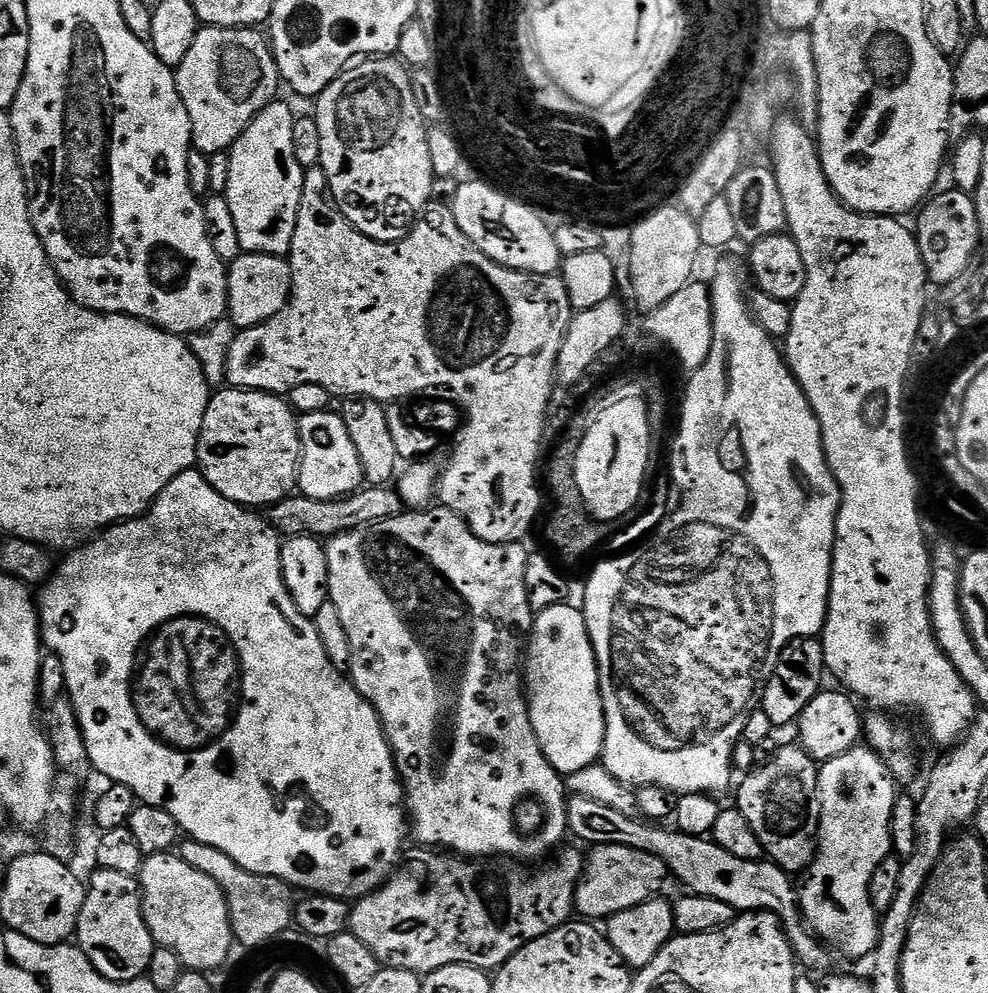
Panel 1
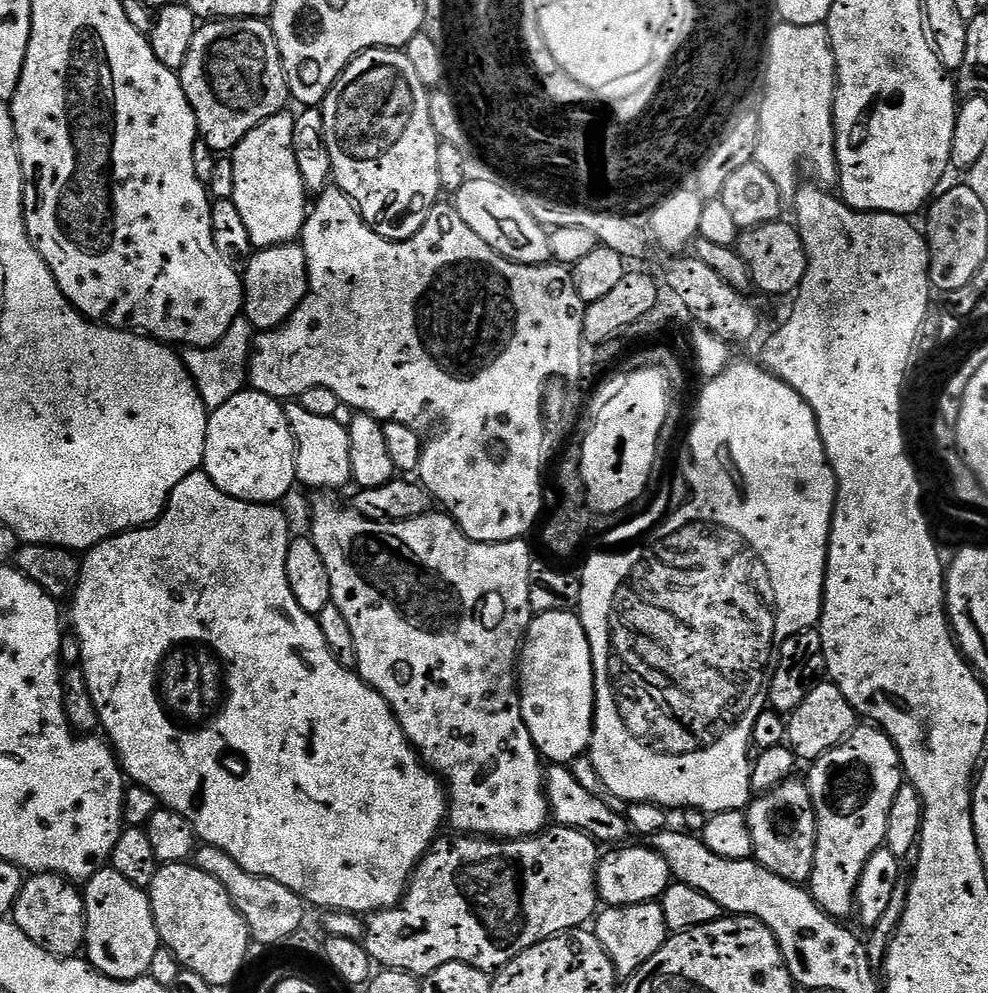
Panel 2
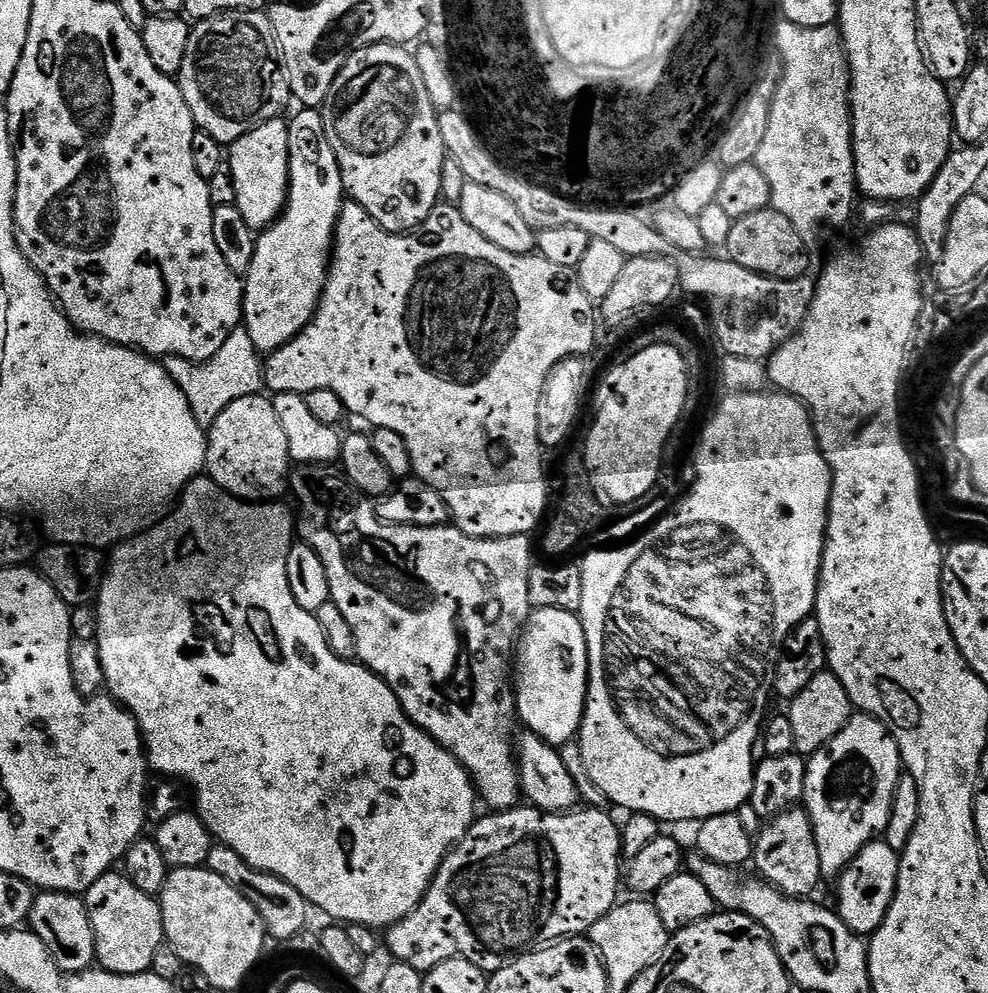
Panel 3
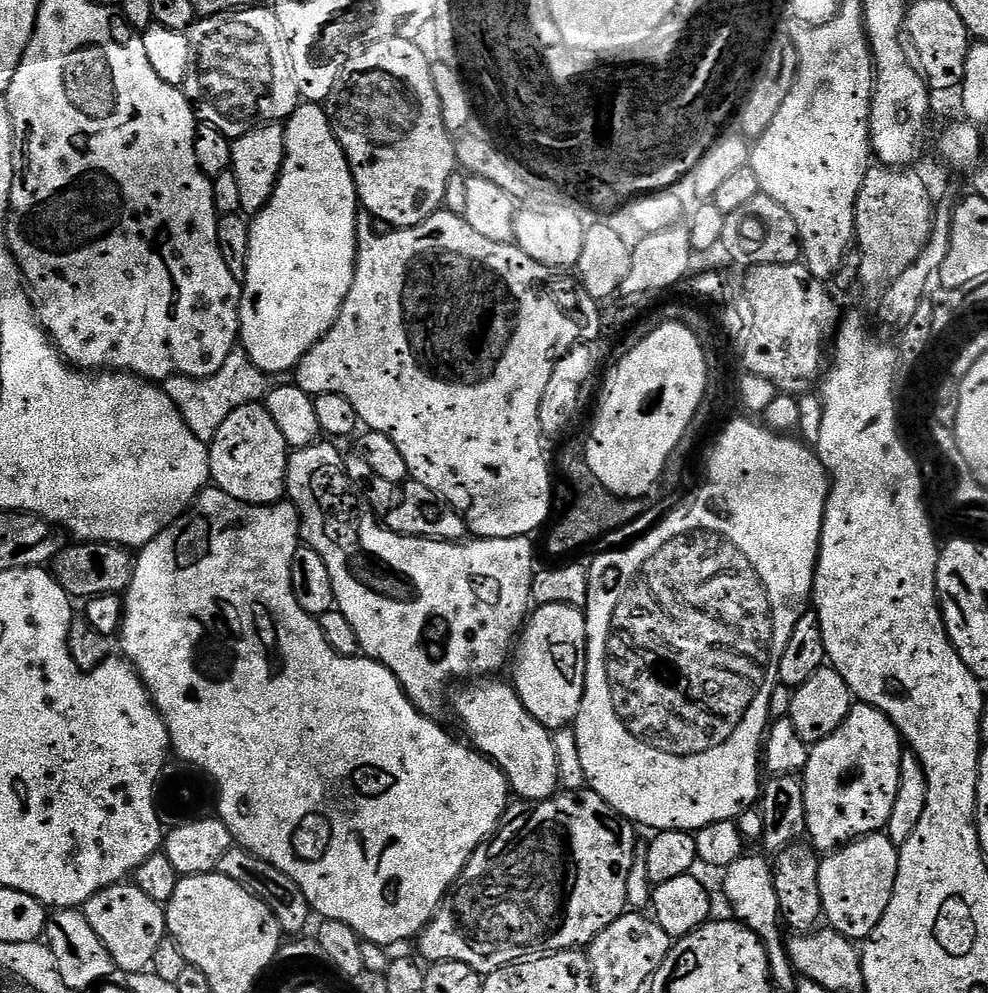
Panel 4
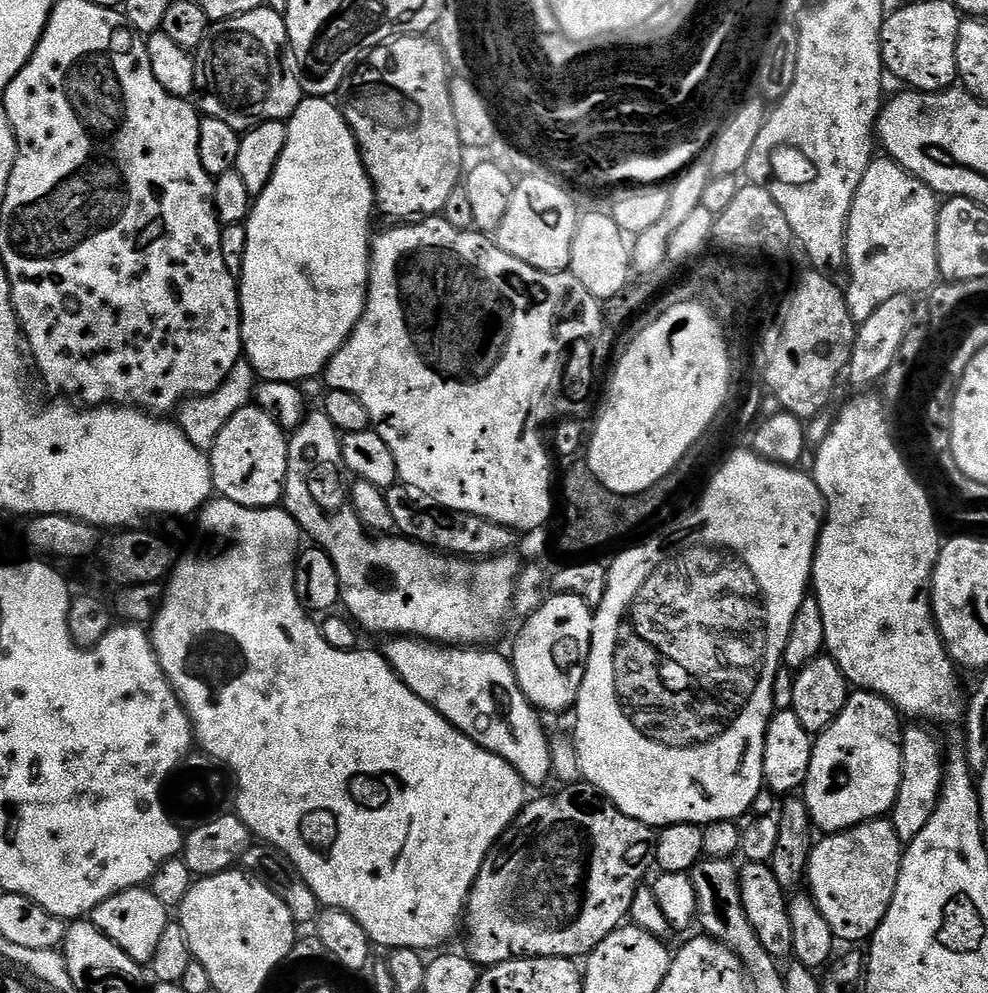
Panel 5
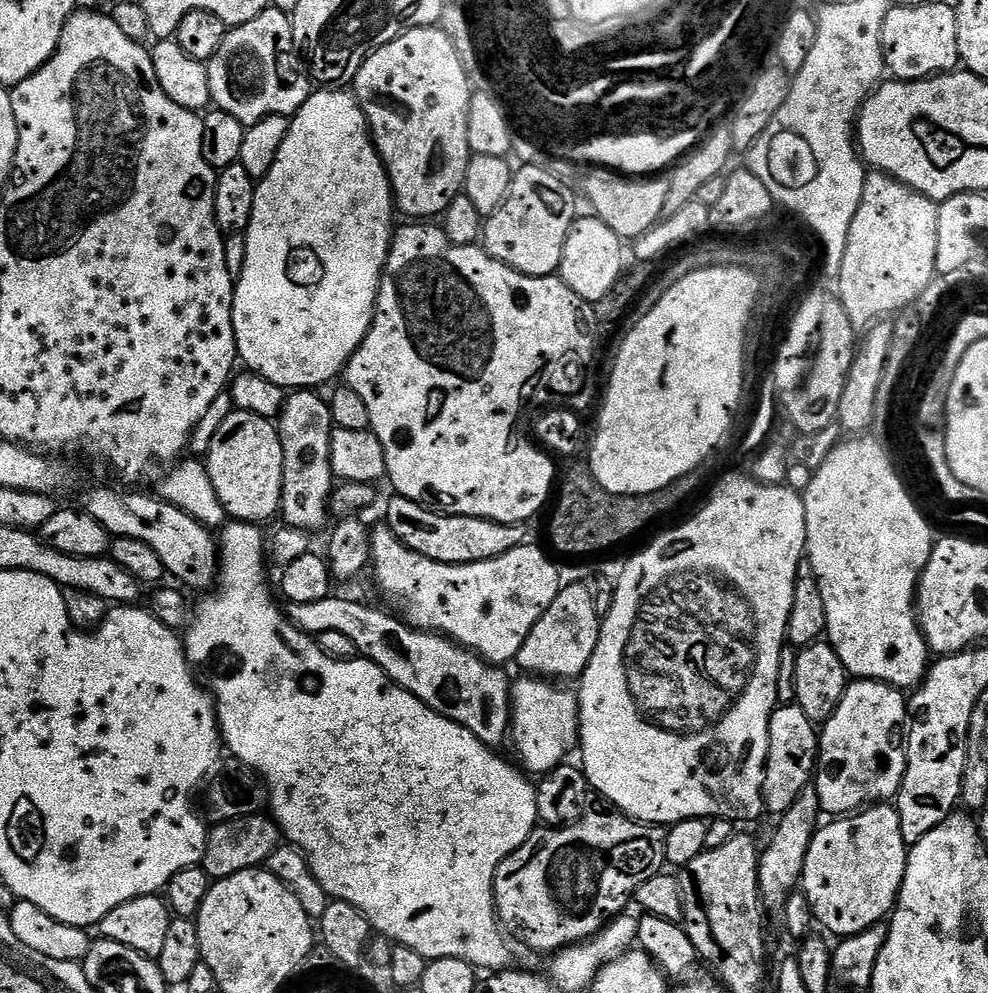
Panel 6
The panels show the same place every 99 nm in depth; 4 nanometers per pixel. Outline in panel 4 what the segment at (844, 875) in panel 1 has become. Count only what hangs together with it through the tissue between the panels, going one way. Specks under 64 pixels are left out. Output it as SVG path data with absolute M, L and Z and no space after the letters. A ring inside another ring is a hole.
M859 702L853 703L850 714L846 718L846 722L838 730L834 730L834 734L830 738L826 738L822 742L811 745L808 753L808 761L806 762L802 777L805 790L805 826L807 828L807 839L810 841L817 853L827 854L835 852L836 849L851 844L854 840L859 840L862 836L871 836L879 833L881 830L887 829L888 819L890 818L890 810L894 810L894 798L898 798L898 782L900 781L900 757L902 755L902 737L900 731L890 722L890 718L886 718L886 714L882 714L882 710L878 710L869 704Z

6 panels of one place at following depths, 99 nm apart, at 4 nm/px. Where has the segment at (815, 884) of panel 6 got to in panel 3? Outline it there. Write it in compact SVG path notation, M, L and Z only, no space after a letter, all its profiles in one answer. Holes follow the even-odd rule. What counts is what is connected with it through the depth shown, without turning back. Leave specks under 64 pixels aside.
M880 838L866 845L838 877L840 885L836 888L835 907L842 923L861 938L871 937L872 933L878 931L896 899L899 873L899 852Z

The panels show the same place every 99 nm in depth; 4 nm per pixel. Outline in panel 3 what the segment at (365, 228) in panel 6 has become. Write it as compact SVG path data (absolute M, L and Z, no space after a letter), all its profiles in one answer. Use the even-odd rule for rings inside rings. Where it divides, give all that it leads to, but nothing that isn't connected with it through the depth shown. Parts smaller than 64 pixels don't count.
M304 108L288 125L288 203L276 223L259 233L254 250L254 262L244 280L243 326L248 328L254 346L261 354L277 352L286 346L312 321L332 258L332 241L340 207L346 203L346 193L338 158L328 141L323 115L317 109Z

